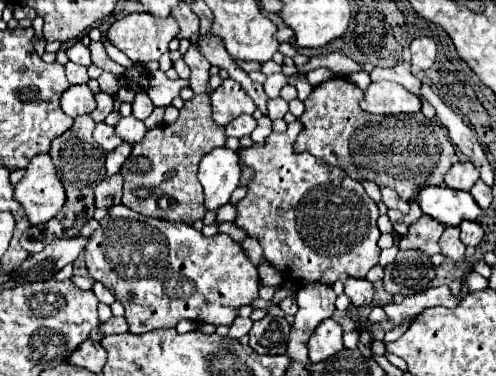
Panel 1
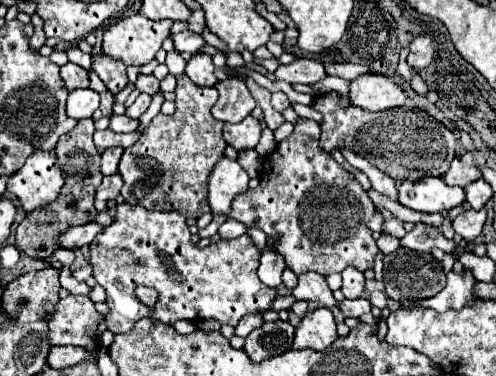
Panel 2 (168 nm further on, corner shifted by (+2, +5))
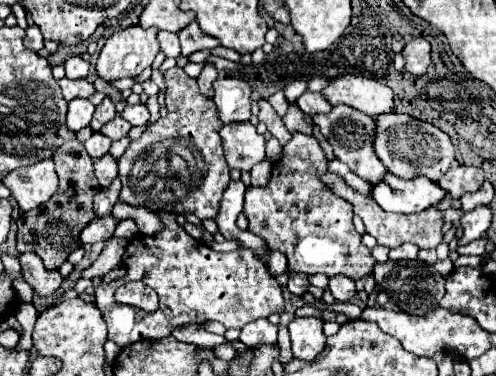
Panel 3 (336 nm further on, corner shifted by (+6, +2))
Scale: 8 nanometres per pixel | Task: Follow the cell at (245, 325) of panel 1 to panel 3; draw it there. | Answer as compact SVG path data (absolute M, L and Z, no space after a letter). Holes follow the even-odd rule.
M268 319L248 323L240 333L240 341L250 349L256 345L276 345L278 343L276 337L278 337L278 325L272 325Z

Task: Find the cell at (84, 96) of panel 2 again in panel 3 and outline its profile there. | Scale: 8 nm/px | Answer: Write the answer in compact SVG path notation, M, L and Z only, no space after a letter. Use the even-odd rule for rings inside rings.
M88 99L70 101L68 103L68 129L76 133L82 127L88 127L92 115L94 115L94 105Z

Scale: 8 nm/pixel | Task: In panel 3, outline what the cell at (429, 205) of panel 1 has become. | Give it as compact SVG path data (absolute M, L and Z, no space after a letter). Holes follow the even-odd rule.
M386 173L380 183L372 183L372 199L390 213L420 213L436 205L446 193L426 177L402 179Z

